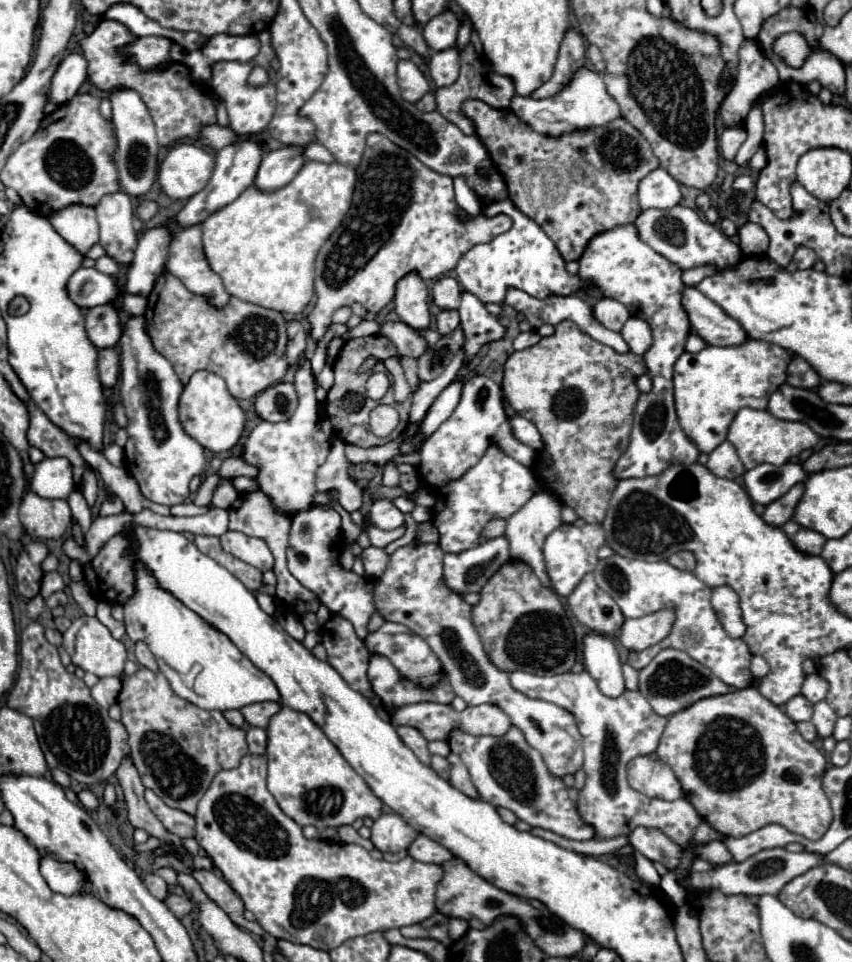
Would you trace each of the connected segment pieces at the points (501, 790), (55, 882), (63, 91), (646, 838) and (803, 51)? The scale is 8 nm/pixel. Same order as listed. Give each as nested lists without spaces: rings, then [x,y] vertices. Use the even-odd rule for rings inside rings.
[[[510,727],[502,737],[474,737],[460,729],[452,729],[448,743],[450,749],[468,767],[472,783],[478,789],[482,801],[488,801],[494,807],[510,809],[520,821],[526,821],[532,827],[554,831],[566,839],[586,841],[594,837],[594,829],[578,815],[576,805],[570,801],[568,789],[564,789],[562,779],[554,777],[548,771],[542,755],[526,743],[520,729]]]
[[[44,855],[40,861],[40,871],[50,889],[56,893],[74,895],[82,891],[82,873],[70,863],[60,863],[52,855]]]
[[[82,53],[66,55],[52,77],[48,99],[54,99],[54,103],[58,105],[70,101],[76,95],[78,87],[86,81],[86,67],[88,61]]]
[[[636,827],[630,837],[630,845],[640,851],[646,859],[652,863],[662,863],[666,869],[678,867],[684,851],[678,847],[672,839],[668,839],[660,829],[646,829],[646,827]]]
[[[786,33],[786,35],[782,35],[782,37],[776,39],[774,51],[778,55],[782,55],[782,59],[786,63],[790,63],[792,67],[800,67],[804,63],[806,55],[810,53],[810,47],[808,47],[806,39],[802,39],[802,35]]]

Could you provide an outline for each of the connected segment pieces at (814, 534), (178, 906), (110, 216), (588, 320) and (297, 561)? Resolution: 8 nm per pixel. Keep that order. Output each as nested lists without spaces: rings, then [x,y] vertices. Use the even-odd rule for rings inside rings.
[[[788,521],[784,523],[782,527],[786,531],[786,535],[790,535],[790,539],[794,541],[794,545],[808,553],[808,555],[820,555],[822,553],[822,547],[826,543],[826,537],[818,531],[812,531],[812,529],[806,529],[802,525],[798,525],[796,521]]]
[[[168,893],[168,897],[164,899],[166,907],[176,915],[176,917],[184,917],[188,913],[192,913],[194,903],[186,897],[186,895],[176,895],[176,893]]]
[[[124,191],[114,195],[104,195],[98,203],[96,217],[100,225],[100,245],[106,249],[106,255],[120,265],[130,265],[134,259],[134,249],[138,233],[132,227],[134,211],[130,197]]]
[[[510,289],[508,295],[506,295],[506,305],[512,305],[516,311],[520,311],[520,313],[528,319],[528,323],[530,323],[534,329],[540,327],[540,325],[544,325],[544,323],[558,325],[558,323],[562,323],[562,321],[568,319],[568,321],[574,321],[574,323],[576,323],[582,331],[586,331],[592,339],[596,339],[596,341],[600,341],[600,343],[606,343],[606,345],[612,347],[614,351],[618,351],[618,353],[628,353],[628,351],[630,351],[630,347],[628,347],[628,343],[622,339],[622,335],[620,335],[620,333],[614,333],[614,331],[610,331],[610,329],[606,329],[606,327],[602,327],[602,325],[592,317],[590,305],[588,305],[582,297],[578,297],[578,295],[568,295],[568,297],[550,295],[550,297],[546,297],[544,301],[540,301],[540,299],[534,299],[534,297],[526,295],[524,291]]]
[[[312,507],[302,513],[292,515],[292,529],[290,529],[290,547],[288,547],[288,569],[290,573],[304,583],[310,591],[318,595],[318,599],[334,613],[346,615],[346,619],[352,621],[356,633],[360,639],[368,633],[368,621],[370,615],[376,611],[374,607],[374,583],[364,581],[364,577],[354,575],[352,571],[346,571],[340,563],[340,515],[328,507]]]

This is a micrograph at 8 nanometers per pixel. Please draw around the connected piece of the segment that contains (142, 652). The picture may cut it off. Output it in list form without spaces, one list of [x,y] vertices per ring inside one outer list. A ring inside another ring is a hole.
[[[138,641],[138,643],[136,643],[136,661],[138,661],[142,667],[146,667],[146,669],[152,669],[152,671],[158,669],[158,663],[156,663],[154,655],[150,653],[150,649],[148,649],[148,645],[146,645],[144,641]]]

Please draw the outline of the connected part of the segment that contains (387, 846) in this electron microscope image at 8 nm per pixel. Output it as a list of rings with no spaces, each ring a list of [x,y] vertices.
[[[398,813],[380,815],[372,825],[370,841],[376,849],[382,853],[398,853],[410,847],[410,843],[418,837],[418,831],[414,831]]]

